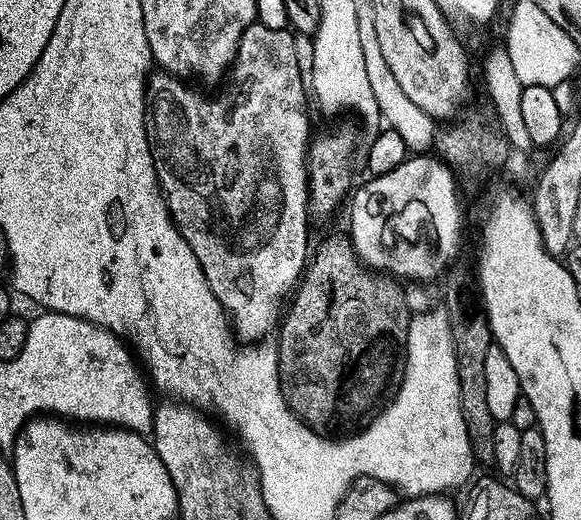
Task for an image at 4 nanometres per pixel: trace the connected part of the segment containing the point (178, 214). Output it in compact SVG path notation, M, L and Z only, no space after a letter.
M258 23L251 25L241 35L239 40L239 49L235 53L234 62L229 70L229 76L231 76L231 86L227 89L227 101L223 97L211 97L207 98L205 94L198 93L195 89L190 89L183 80L178 76L172 75L167 71L155 71L150 74L149 84L147 87L147 96L149 98L149 148L151 150L151 159L155 162L155 179L157 182L158 192L163 198L163 204L167 207L167 212L170 216L171 222L175 224L175 229L183 238L185 243L189 243L189 251L193 251L193 255L197 255L197 263L201 263L201 271L205 275L207 280L207 288L210 296L213 297L217 302L223 305L223 311L229 318L230 328L233 330L234 336L240 341L259 341L267 332L274 330L276 326L280 324L281 314L285 309L285 302L288 300L289 294L298 286L304 269L309 264L309 249L307 253L307 221L309 222L309 210L307 208L307 150L309 148L309 142L313 136L313 128L311 129L311 121L307 118L307 97L309 101L309 89L305 84L305 73L299 70L299 49L295 46L294 32L288 31L287 29L270 29L264 25Z

